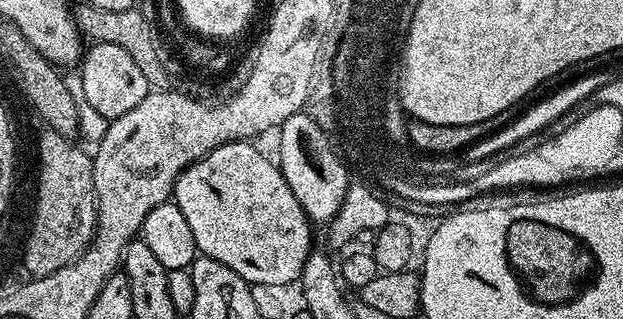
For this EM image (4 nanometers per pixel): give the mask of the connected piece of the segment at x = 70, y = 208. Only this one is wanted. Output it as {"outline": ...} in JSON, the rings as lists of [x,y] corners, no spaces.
{"outline":[[[54,132],[42,141],[42,192],[39,193],[39,214],[34,235],[28,245],[27,263],[44,276],[72,264],[90,244],[95,235],[95,187],[93,186],[92,157],[87,156],[69,136]]]}

